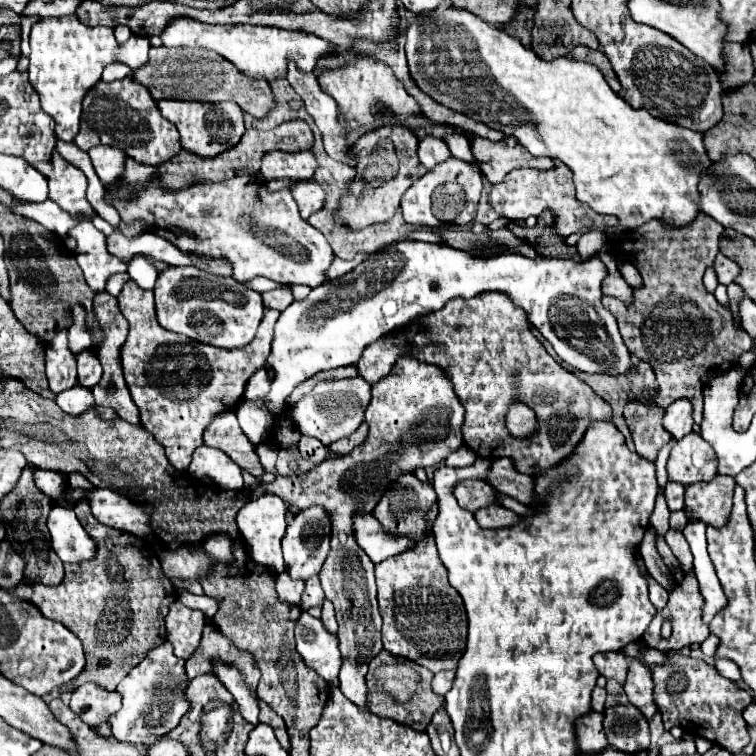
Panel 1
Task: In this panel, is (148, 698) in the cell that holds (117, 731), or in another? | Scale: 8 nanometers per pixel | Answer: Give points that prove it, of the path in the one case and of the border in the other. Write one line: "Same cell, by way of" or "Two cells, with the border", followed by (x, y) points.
Same cell, by way of (129, 713)

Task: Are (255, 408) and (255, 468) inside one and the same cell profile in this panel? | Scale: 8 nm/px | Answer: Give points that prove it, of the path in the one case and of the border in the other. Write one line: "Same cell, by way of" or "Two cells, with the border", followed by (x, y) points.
Two cells, with the border (235, 413), (240, 428), (242, 429), (243, 435), (246, 435), (246, 438), (250, 440), (250, 442), (256, 447)

